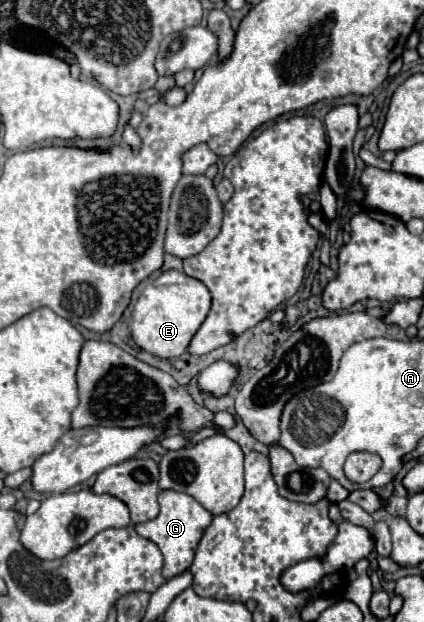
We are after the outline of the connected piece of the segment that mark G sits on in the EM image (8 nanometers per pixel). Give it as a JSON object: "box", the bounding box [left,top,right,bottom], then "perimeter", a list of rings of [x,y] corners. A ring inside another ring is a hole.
{"box":[134,490,212,578],"perimeter":[[[162,490],[158,494],[158,504],[160,504],[160,514],[154,520],[136,524],[134,530],[140,536],[158,544],[160,552],[164,554],[164,578],[172,578],[190,568],[198,542],[204,530],[208,528],[208,524],[212,522],[212,514],[202,504],[198,504],[192,496],[176,490]]]}

